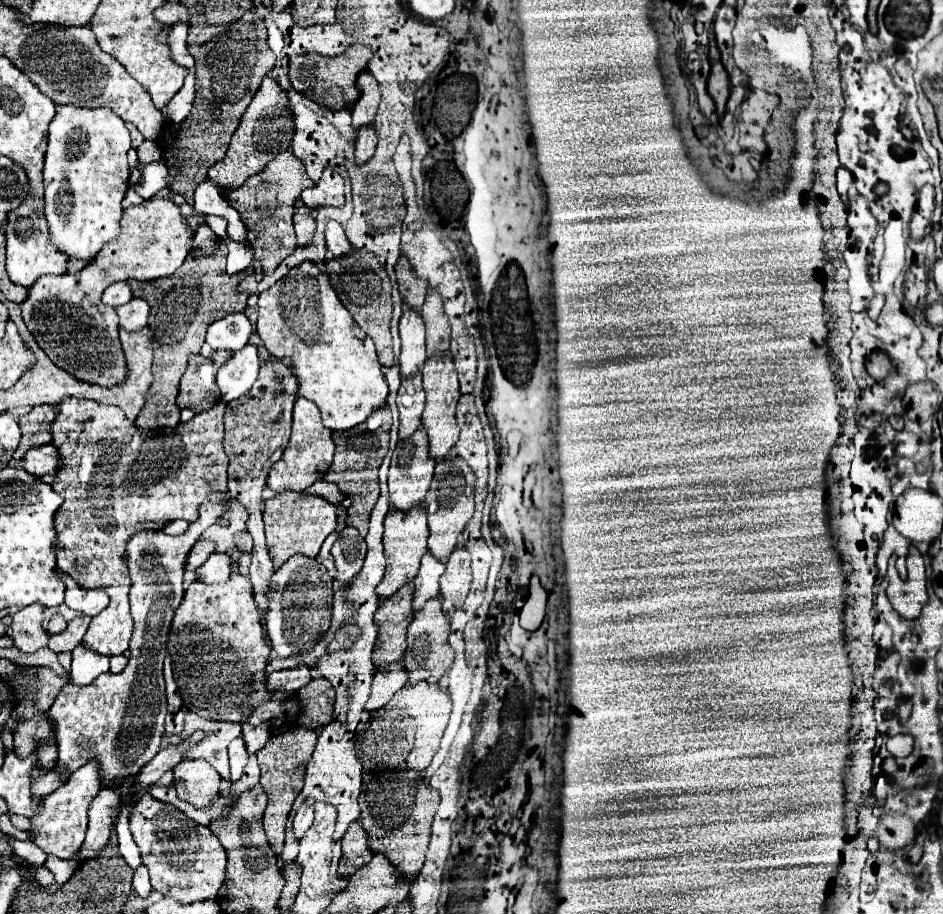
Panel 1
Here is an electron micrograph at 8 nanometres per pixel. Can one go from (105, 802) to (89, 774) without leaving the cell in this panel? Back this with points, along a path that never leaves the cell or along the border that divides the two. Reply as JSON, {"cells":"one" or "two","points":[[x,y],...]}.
{"cells":"two","points":[[78,853],[86,838],[86,833],[88,830],[88,811],[91,802],[97,797],[97,794],[99,794],[99,792],[102,790],[102,787]]}

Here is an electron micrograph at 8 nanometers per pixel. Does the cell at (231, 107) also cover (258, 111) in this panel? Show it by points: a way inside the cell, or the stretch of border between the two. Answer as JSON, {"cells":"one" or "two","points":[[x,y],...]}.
{"cells":"two","points":[[206,181],[207,172],[226,156],[231,138],[239,127],[245,110],[247,110],[251,100],[259,91],[262,81],[269,75]]}

